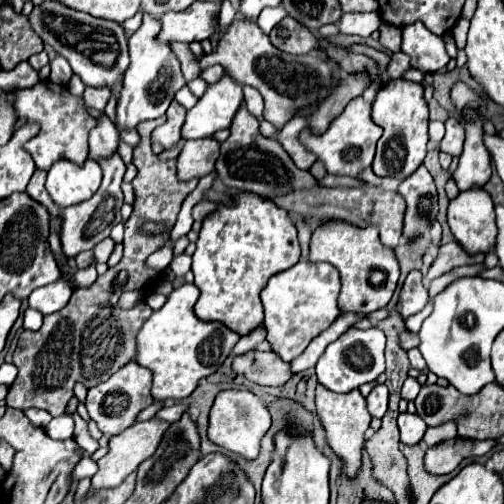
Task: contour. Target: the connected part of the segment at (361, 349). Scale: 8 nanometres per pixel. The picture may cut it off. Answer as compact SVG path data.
M351 327L347 333L343 333L337 341L329 343L323 357L317 361L317 379L335 393L347 393L351 389L357 389L359 385L367 381L375 381L379 373L385 371L385 333L377 327L371 329L357 329Z

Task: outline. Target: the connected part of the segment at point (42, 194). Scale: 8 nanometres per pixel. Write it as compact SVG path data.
M35 169L35 173L33 173L33 177L31 177L31 181L29 181L29 185L27 185L27 193L35 199L35 201L39 201L39 203L43 203L47 209L49 209L49 213L51 215L59 215L59 207L55 207L55 203L51 203L51 197L49 197L49 193L45 191L45 171L37 171Z

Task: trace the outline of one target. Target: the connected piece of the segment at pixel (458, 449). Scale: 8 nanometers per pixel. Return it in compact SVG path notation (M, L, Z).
M453 437L453 439L441 441L441 443L433 445L433 447L427 447L427 453L425 453L425 469L429 473L435 473L435 475L451 473L465 457L485 455L495 445L497 445L495 439L491 439L491 441L489 439L477 441L477 439Z

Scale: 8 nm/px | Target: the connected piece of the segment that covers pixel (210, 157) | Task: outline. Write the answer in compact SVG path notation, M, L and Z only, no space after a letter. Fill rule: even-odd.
M213 137L187 141L177 157L177 175L183 181L201 179L215 171L215 161L219 157L219 143Z

